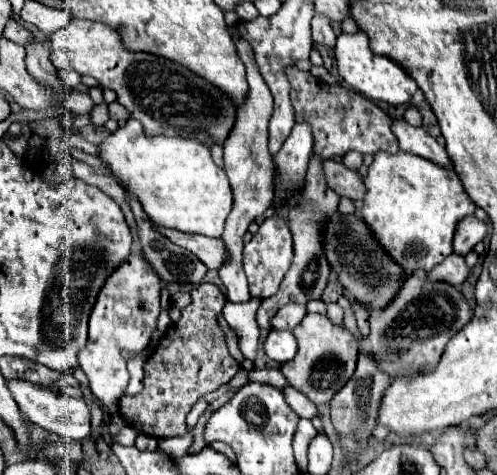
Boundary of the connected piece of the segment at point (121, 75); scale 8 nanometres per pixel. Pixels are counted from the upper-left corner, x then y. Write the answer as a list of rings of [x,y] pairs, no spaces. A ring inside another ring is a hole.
[[[72,19],[66,29],[50,37],[50,61],[56,69],[74,69],[80,75],[94,77],[102,87],[116,91],[118,103],[124,105],[132,119],[140,121],[146,135],[170,137],[196,137],[204,145],[222,145],[236,121],[236,105],[228,103],[224,93],[196,77],[184,65],[156,57],[150,53],[128,51],[120,33],[112,27],[90,21]]]

